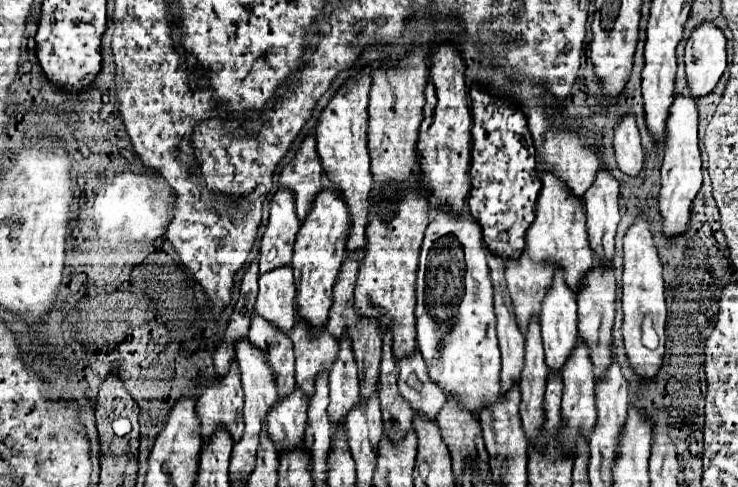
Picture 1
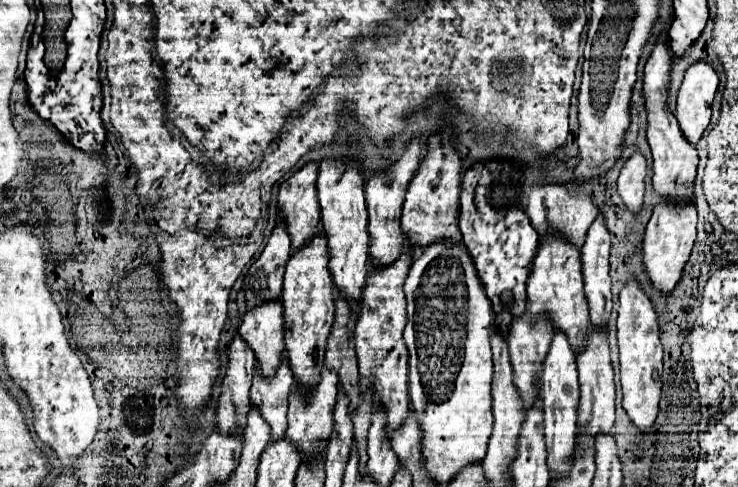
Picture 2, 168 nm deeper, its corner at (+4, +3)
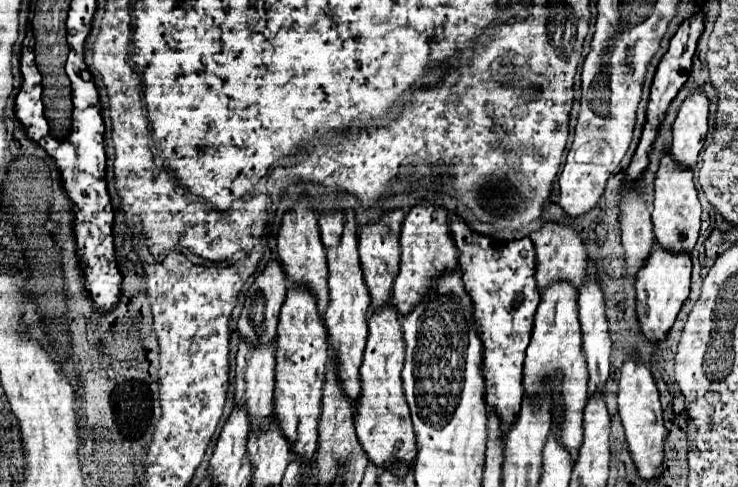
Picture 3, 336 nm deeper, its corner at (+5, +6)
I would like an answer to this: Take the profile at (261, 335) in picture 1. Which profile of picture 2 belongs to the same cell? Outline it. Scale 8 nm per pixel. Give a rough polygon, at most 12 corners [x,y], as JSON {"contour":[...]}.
{"contour":[[288,360],[276,376],[254,372],[250,402],[272,428],[272,440],[286,432],[288,394],[294,376]]}

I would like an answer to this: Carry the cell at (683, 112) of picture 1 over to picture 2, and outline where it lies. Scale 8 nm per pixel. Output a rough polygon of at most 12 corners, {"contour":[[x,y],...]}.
{"contour":[[660,202],[642,264],[670,296],[696,240],[694,204]]}

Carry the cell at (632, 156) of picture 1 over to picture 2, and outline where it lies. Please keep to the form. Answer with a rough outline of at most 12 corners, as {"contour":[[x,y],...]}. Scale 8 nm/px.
{"contour":[[636,150],[618,176],[624,206],[638,214],[646,160]]}

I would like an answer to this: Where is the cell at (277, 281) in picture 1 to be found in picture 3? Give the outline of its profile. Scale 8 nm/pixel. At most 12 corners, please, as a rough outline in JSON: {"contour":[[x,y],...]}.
{"contour":[[241,339],[235,403],[249,417],[273,413],[275,343]]}

